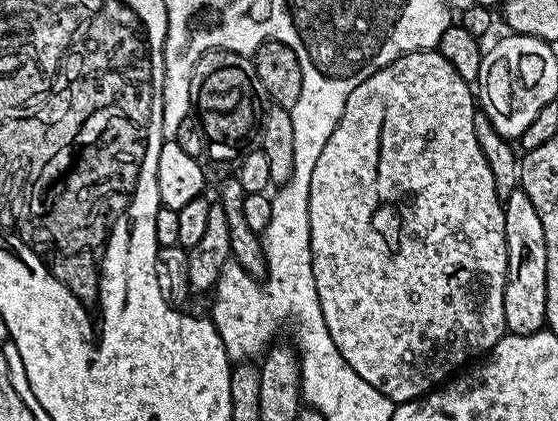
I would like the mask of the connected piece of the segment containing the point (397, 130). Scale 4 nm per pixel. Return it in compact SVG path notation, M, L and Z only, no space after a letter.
M438 50L410 51L407 55L399 56L387 67L381 68L380 71L373 73L365 81L361 81L361 85L357 85L357 89L353 89L353 93L349 93L349 101L345 101L341 121L337 121L337 129L333 129L333 133L329 133L329 141L325 141L325 149L321 149L321 157L317 157L317 165L313 165L313 181L309 181L311 264L313 265L313 281L317 285L317 297L321 301L321 313L325 317L325 329L329 329L329 337L333 337L333 345L337 345L341 357L345 357L349 369L353 369L353 373L357 373L357 377L365 377L365 381L369 381L369 385L373 385L373 389L385 393L385 397L392 399L396 405L407 403L411 399L418 399L436 390L437 385L442 384L448 377L454 376L456 372L466 368L472 361L490 353L497 345L497 341L508 334L507 322L505 321L505 297L503 296L503 286L507 283L507 246L505 245L503 199L497 193L497 185L493 181L493 169L489 169L489 161L485 161L485 153L481 153L481 145L477 141L477 129L475 128L477 108L475 108L475 99L471 96L471 91L473 91L472 84L464 81L461 73L457 73L457 69L453 69L453 65L449 65L449 61L445 61L445 57L441 57Z

